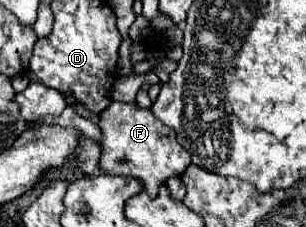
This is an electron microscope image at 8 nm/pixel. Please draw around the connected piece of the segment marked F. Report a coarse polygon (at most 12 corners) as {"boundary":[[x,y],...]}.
{"boundary":[[137,104],[101,112],[101,172],[139,178],[157,198],[191,156]]}

